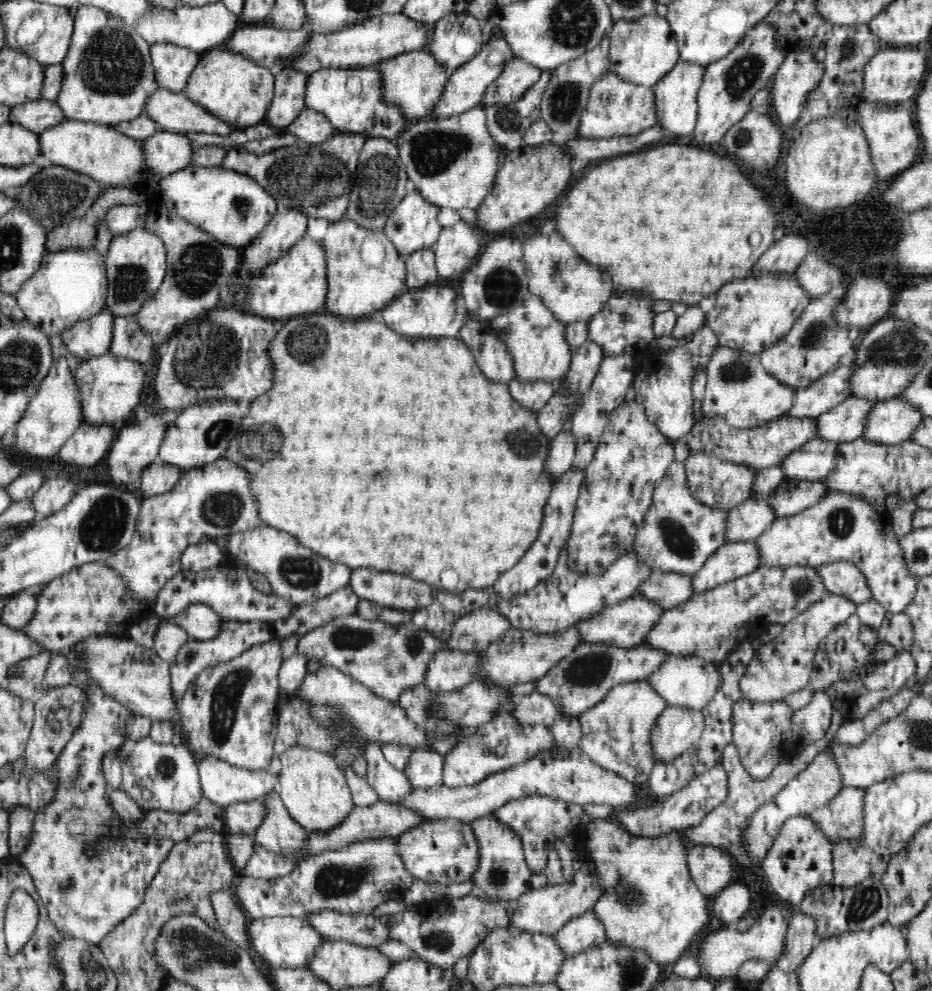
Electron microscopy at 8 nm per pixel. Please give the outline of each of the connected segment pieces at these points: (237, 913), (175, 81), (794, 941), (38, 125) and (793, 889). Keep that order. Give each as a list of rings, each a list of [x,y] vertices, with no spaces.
[[[216,890],[210,892],[210,901],[218,919],[220,930],[228,937],[240,945],[240,948],[248,950],[248,939],[245,938],[245,926],[249,917],[244,911],[236,906],[236,900],[232,899],[232,893],[226,890]]]
[[[169,43],[152,45],[150,53],[158,86],[174,93],[184,92],[201,55]]]
[[[794,910],[788,928],[786,928],[786,940],[784,940],[784,952],[776,962],[770,963],[772,967],[778,967],[788,973],[795,972],[806,957],[810,954],[816,943],[816,919],[814,917]]]
[[[36,100],[11,108],[8,122],[16,123],[35,133],[42,133],[53,125],[66,120],[54,100]]]
[[[796,815],[783,824],[782,831],[761,864],[769,886],[784,902],[797,909],[808,892],[832,884],[835,872],[832,851],[833,843],[825,838],[816,823],[811,822],[810,815]]]

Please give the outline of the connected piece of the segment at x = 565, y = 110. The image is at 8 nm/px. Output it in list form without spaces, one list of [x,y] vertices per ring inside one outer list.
[[[607,32],[599,47],[595,47],[586,55],[580,56],[579,59],[562,64],[552,71],[552,77],[550,77],[550,82],[548,82],[542,98],[540,118],[548,124],[557,139],[566,140],[575,136],[582,112],[586,110],[586,104],[588,104],[591,86],[609,73],[609,66],[609,36]]]

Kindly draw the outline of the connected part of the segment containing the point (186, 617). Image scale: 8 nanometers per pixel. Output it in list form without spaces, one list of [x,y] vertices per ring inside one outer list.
[[[194,603],[186,606],[172,621],[182,627],[190,638],[212,640],[218,636],[224,620],[207,604]]]

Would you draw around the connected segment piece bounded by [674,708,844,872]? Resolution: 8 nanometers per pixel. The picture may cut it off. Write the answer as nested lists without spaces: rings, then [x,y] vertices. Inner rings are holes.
[[[836,708],[833,710],[831,725],[830,728],[828,728],[828,732],[826,732],[826,736],[818,740],[818,742],[812,742],[812,744],[808,744],[805,747],[802,746],[796,758],[782,760],[782,762],[778,763],[774,770],[772,770],[770,776],[764,778],[764,780],[752,780],[750,778],[746,768],[744,768],[740,762],[736,745],[734,745],[734,743],[728,743],[723,750],[723,757],[720,759],[722,766],[726,769],[726,773],[728,773],[728,797],[720,806],[717,806],[712,812],[709,812],[698,826],[688,827],[683,833],[682,831],[678,831],[674,837],[686,839],[686,841],[690,843],[690,846],[712,845],[720,847],[724,849],[731,858],[734,858],[734,862],[737,862],[744,872],[746,870],[749,871],[754,866],[754,862],[748,857],[748,853],[746,853],[746,849],[744,849],[744,843],[742,843],[742,832],[744,832],[748,820],[752,818],[752,814],[754,814],[760,806],[764,806],[768,800],[774,799],[776,794],[780,792],[796,774],[802,772],[802,770],[812,762],[812,759],[816,756],[818,751],[829,748],[836,729],[842,724],[844,724],[844,718]]]

